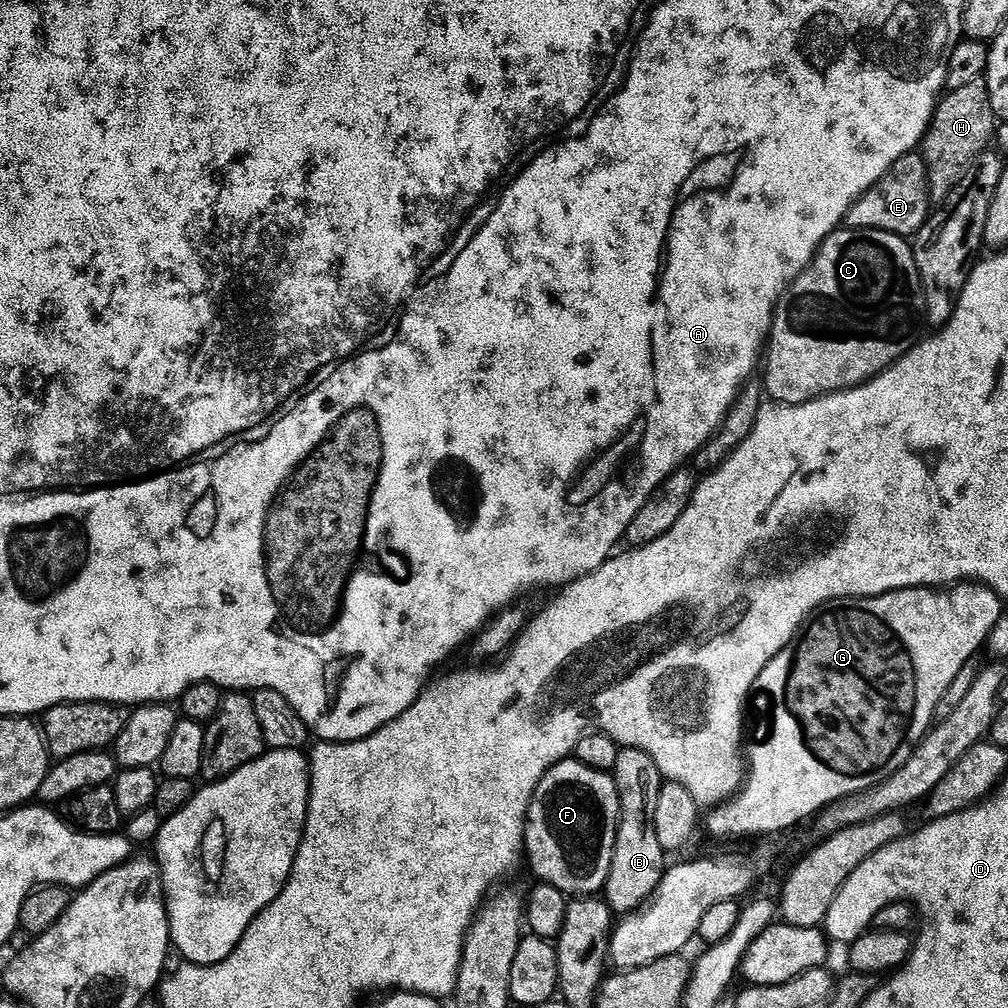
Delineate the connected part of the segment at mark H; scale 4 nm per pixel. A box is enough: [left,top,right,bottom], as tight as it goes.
[922,79,998,205]

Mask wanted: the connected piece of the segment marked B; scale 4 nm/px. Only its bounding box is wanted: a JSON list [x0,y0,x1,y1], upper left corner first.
[603,747,666,914]

